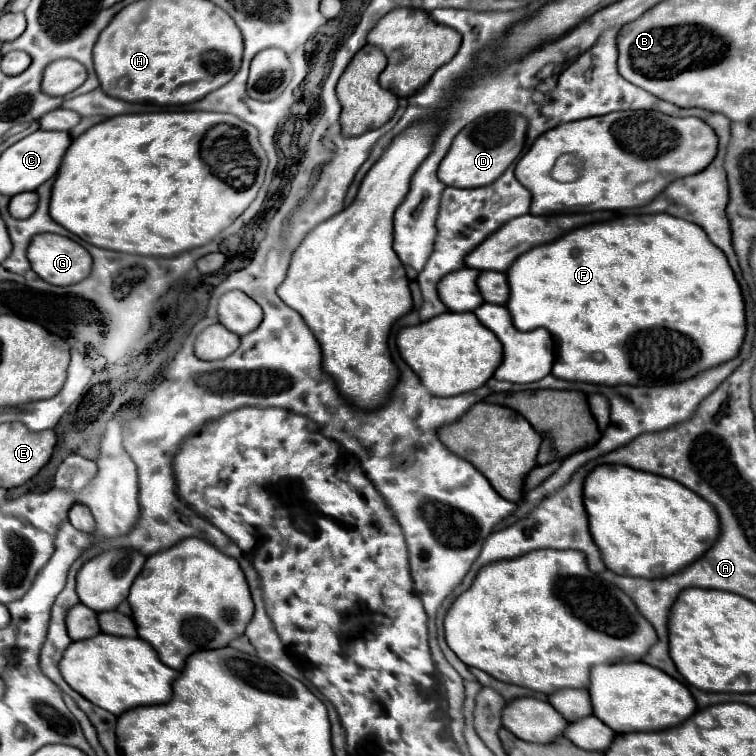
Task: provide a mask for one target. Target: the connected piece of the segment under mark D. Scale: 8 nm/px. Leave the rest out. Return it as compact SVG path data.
M499 112L479 118L465 126L453 140L447 156L441 160L437 176L445 186L455 188L479 188L495 182L521 154L527 132L527 120L519 114Z

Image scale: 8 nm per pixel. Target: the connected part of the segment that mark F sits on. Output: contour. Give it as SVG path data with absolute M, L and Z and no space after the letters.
M623 214L607 222L587 224L581 228L575 228L561 238L545 244L535 246L527 250L511 268L507 270L507 282L511 286L511 298L507 300L507 310L511 310L511 320L515 328L547 328L555 340L557 352L555 352L555 364L551 374L563 380L579 380L579 382L591 382L591 384L631 384L631 386L657 386L657 384L673 384L687 380L691 376L697 376L699 372L719 366L731 358L737 356L743 338L745 338L745 306L743 296L739 290L739 284L735 282L733 270L725 258L725 254L715 248L715 244L709 242L705 232L683 220L675 218L671 214Z

